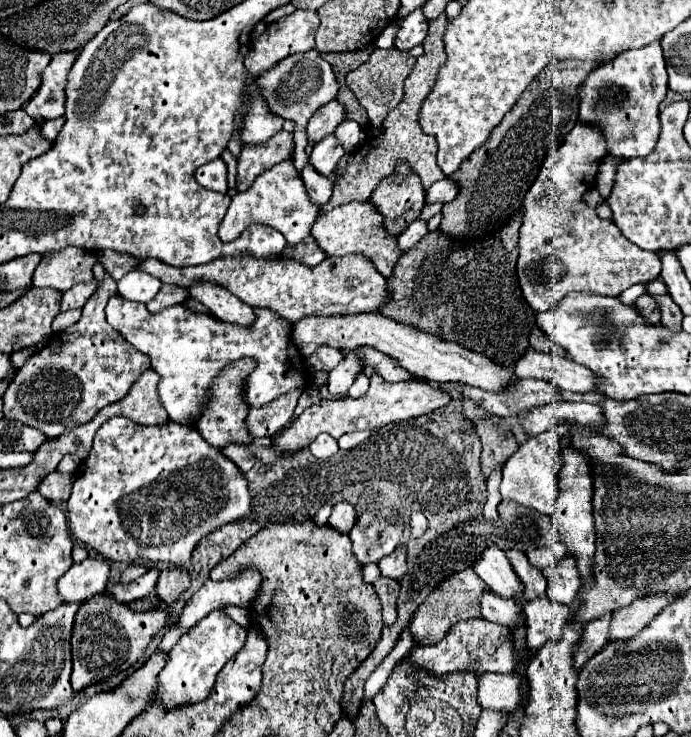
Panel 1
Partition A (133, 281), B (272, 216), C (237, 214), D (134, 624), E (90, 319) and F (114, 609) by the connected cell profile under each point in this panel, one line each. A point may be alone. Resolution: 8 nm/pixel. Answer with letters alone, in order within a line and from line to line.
A
B C
D F
E

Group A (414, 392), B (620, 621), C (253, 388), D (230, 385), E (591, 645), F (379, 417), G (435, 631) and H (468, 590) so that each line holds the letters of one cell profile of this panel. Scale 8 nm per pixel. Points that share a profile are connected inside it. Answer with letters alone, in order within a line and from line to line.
A F
B
C
D
E
G H

